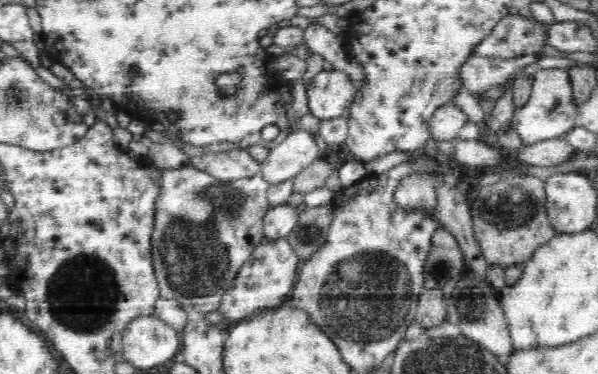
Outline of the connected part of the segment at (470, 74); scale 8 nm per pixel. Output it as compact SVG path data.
M472 54L461 67L464 90L478 94L506 83L521 69L537 62L540 54L526 54L514 59L488 58Z

